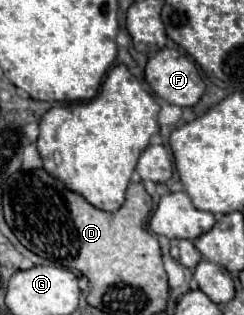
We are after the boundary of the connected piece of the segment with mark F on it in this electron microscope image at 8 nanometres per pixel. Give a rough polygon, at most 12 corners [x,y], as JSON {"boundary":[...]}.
{"boundary":[[177,49],[145,65],[154,95],[193,107],[205,91],[197,65]]}

